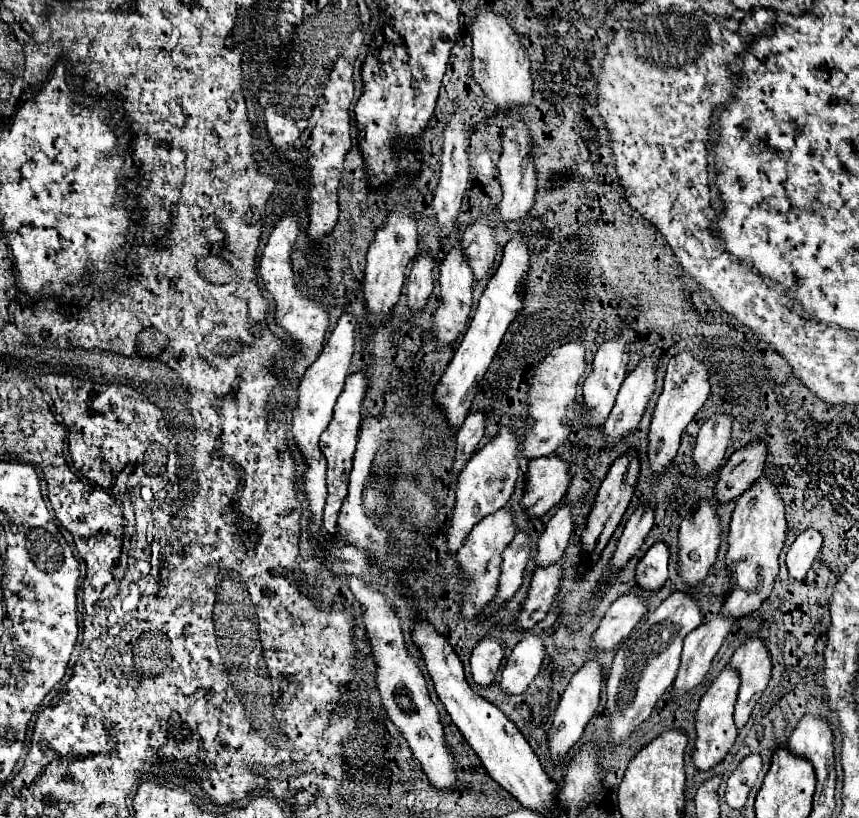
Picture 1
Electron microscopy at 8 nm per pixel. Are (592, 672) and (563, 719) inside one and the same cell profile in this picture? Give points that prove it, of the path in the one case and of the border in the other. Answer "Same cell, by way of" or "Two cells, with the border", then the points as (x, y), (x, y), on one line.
Same cell, by way of (575, 695)

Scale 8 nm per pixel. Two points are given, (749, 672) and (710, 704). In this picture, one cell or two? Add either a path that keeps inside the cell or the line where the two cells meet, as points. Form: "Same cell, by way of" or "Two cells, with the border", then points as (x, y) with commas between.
Two cells, with the border (729, 665), (734, 670), (737, 670), (737, 675), (739, 675), (740, 679), (740, 687), (733, 715), (734, 724), (737, 731), (739, 731)

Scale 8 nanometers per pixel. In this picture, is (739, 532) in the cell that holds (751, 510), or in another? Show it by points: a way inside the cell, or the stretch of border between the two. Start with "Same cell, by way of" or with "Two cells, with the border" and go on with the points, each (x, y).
Same cell, by way of (737, 517)

